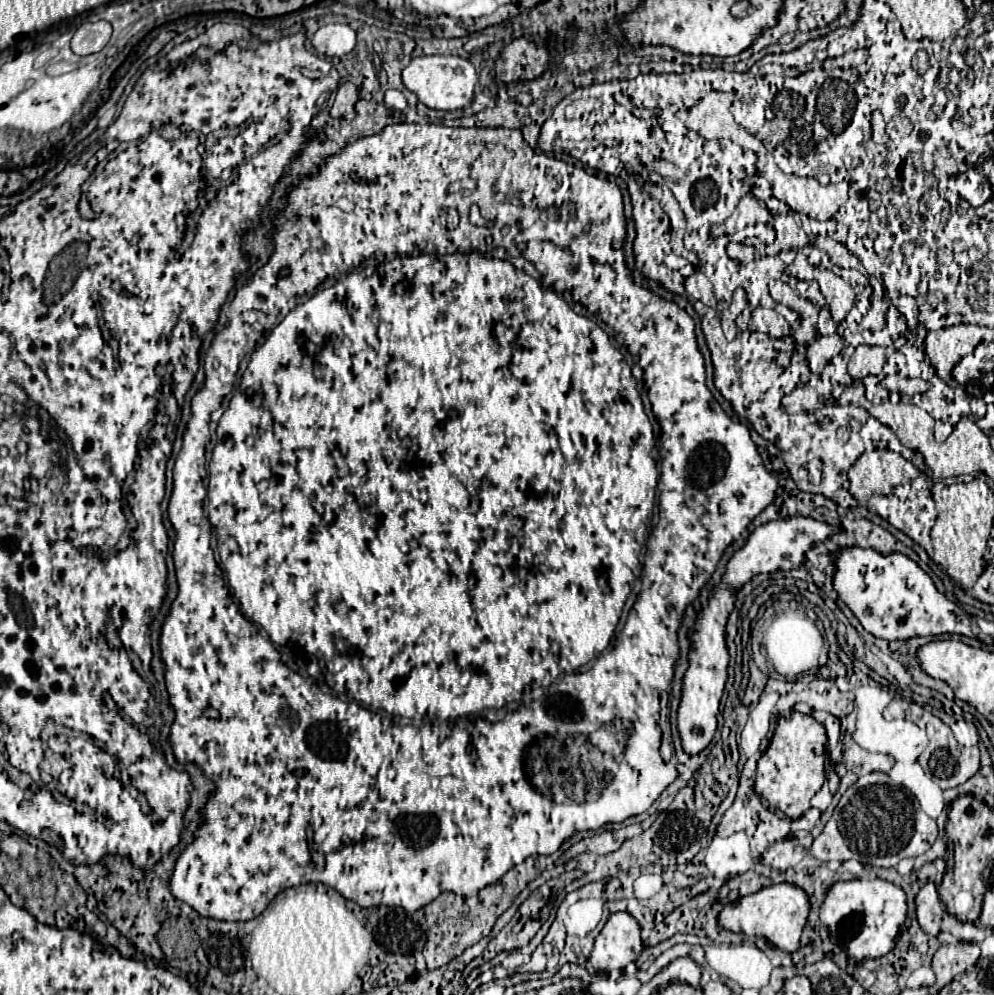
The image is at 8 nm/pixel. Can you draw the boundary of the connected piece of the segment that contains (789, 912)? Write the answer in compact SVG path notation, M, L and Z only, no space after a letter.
M778 883L764 887L752 895L746 895L736 903L726 905L718 917L718 923L728 931L762 937L776 949L784 953L794 953L800 947L800 933L806 925L808 913L810 913L810 899L806 891L790 883Z

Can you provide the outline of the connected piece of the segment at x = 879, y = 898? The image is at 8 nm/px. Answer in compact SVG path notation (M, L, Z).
M878 877L834 883L820 907L820 921L830 931L830 939L856 961L888 955L896 945L906 915L908 899L902 887Z

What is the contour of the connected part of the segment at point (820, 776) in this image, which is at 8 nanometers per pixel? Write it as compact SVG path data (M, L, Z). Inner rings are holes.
M792 711L788 717L778 719L778 727L770 741L770 747L758 761L756 793L768 799L790 819L800 819L810 809L810 799L826 781L826 729L814 717Z

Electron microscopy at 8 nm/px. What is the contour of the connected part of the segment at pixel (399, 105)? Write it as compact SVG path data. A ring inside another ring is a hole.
M390 89L390 91L386 91L386 95L384 95L384 103L386 103L390 109L404 109L404 107L406 107L406 97L404 97L400 91Z

